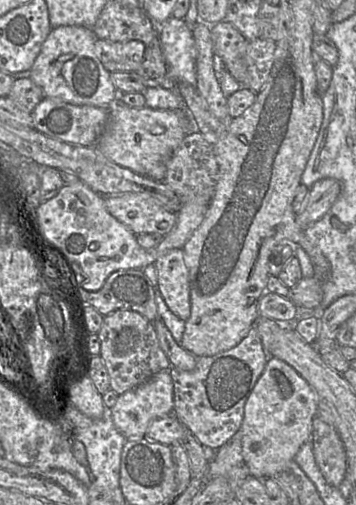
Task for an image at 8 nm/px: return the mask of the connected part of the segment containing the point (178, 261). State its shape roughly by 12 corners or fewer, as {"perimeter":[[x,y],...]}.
{"perimeter":[[182,249],[154,263],[157,289],[183,321],[191,314]]}

